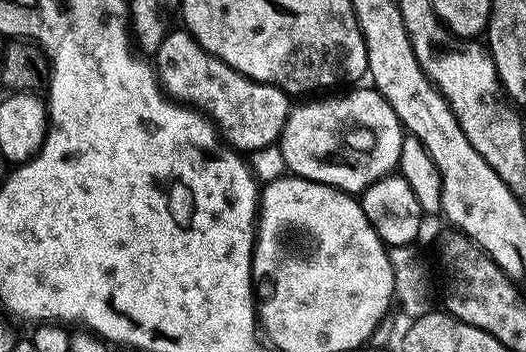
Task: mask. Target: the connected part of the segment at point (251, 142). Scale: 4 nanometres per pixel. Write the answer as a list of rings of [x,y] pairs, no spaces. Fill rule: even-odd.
[[[173,28],[164,36],[162,47],[154,55],[154,68],[162,75],[163,88],[173,98],[191,103],[211,117],[221,138],[233,149],[251,151],[279,142],[288,118],[289,94],[277,85],[267,85],[234,71],[222,59],[207,53],[187,29]]]

